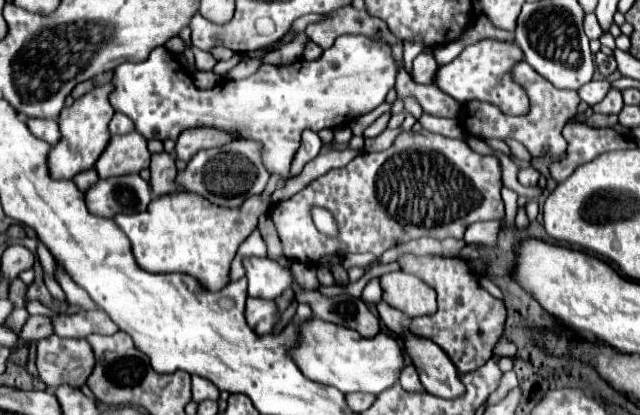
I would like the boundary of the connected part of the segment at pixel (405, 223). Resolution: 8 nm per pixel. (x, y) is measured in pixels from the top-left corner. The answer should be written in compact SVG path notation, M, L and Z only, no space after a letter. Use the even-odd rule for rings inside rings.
M431 131L421 133L399 133L393 145L379 153L357 155L351 163L341 169L331 169L325 175L311 181L301 193L287 201L273 203L271 219L283 245L287 259L297 259L307 265L319 265L325 255L347 255L347 253L375 253L377 257L395 245L395 241L411 241L419 237L455 237L463 239L465 229L475 221L503 219L501 201L501 167L497 157L475 153L465 139L451 139ZM315 207L327 209L337 223L337 237L325 237L313 223L311 211Z

